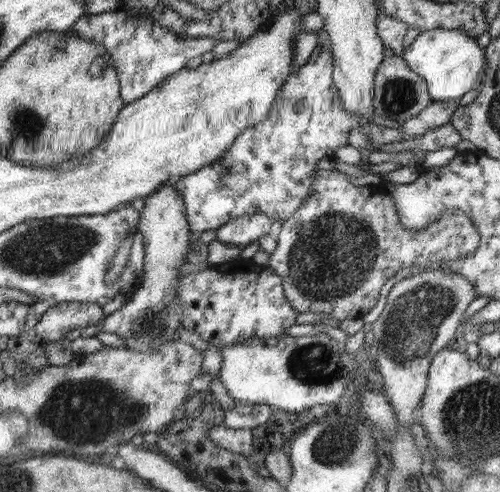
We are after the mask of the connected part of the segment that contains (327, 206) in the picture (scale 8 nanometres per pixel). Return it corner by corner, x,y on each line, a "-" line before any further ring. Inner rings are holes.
318,169
306,202
285,221
267,267
283,280
285,299
298,313
324,312
337,321
360,319
374,308
384,283
398,272
423,272
472,255
481,238
462,211
445,212
426,228
404,228
385,185
356,186
338,169

